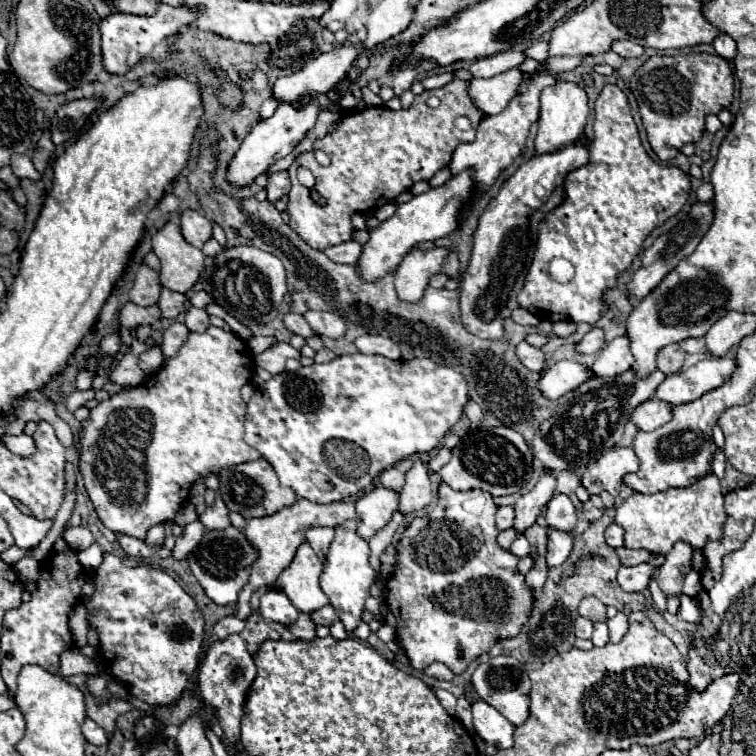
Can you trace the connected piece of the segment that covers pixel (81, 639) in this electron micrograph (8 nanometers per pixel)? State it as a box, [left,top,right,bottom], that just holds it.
[69,604,88,647]

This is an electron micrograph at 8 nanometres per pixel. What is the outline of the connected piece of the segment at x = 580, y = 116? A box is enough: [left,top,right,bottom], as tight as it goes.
[536,80,588,154]

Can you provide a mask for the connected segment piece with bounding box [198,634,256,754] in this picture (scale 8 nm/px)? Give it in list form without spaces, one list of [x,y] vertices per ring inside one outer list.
[[[232,634],[232,638],[224,638],[224,642],[214,642],[208,648],[198,672],[198,694],[206,706],[214,708],[214,714],[224,730],[226,750],[230,754],[236,754],[236,742],[240,740],[240,718],[244,712],[244,700],[254,678],[256,678],[254,660],[238,634]]]

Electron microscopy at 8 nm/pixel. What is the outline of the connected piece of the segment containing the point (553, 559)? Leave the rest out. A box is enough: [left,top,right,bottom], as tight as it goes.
[546,528,572,566]

